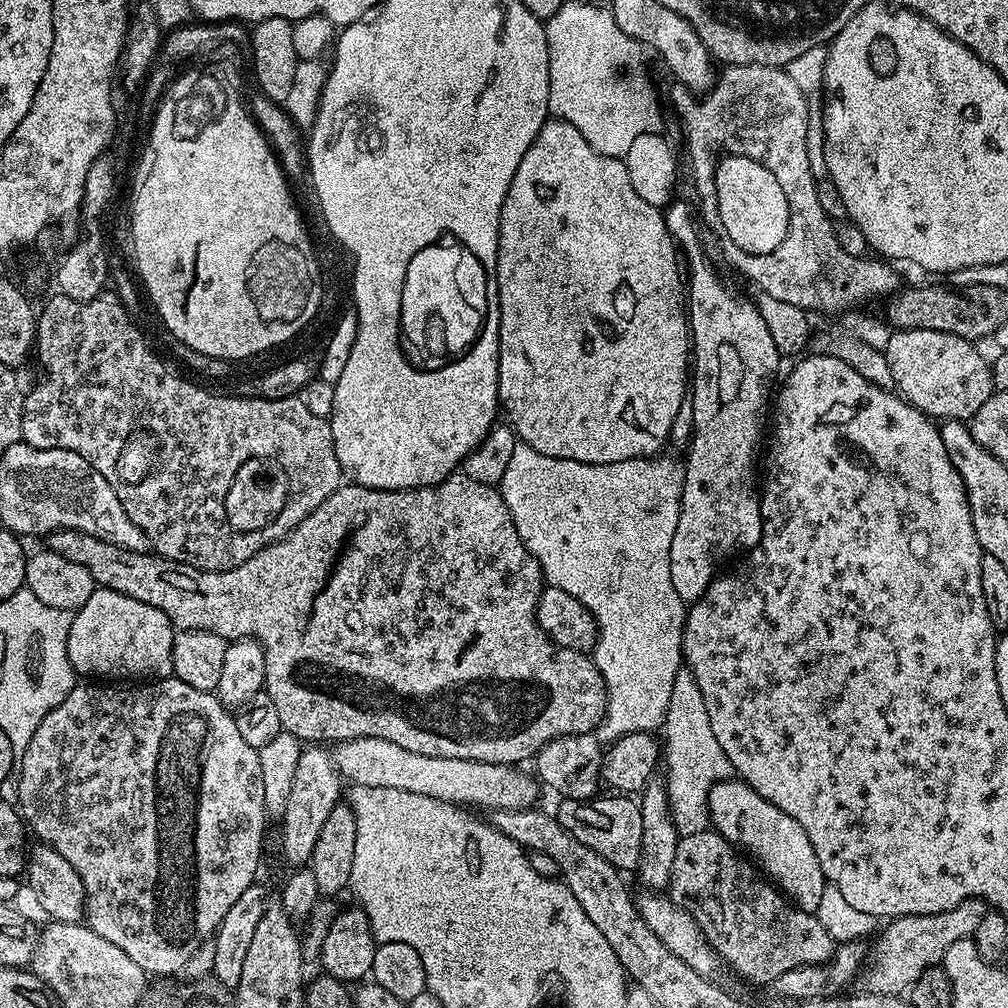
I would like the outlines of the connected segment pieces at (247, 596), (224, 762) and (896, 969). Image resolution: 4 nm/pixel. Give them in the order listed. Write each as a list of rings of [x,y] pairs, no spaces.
[[[462,470],[453,472],[437,484],[406,490],[378,490],[351,482],[341,483],[340,488],[322,502],[322,506],[298,522],[298,526],[289,530],[281,540],[267,544],[254,554],[254,558],[246,558],[242,566],[221,572],[203,572],[194,566],[167,560],[164,556],[135,552],[73,528],[60,528],[48,533],[46,543],[47,551],[62,554],[62,558],[78,562],[78,566],[86,566],[97,586],[126,594],[126,598],[138,598],[138,602],[146,602],[146,606],[162,610],[162,614],[170,618],[173,629],[182,632],[210,630],[210,634],[218,634],[229,642],[246,639],[259,642],[266,654],[264,691],[278,710],[283,731],[301,742],[339,742],[369,736],[386,738],[386,742],[414,750],[414,754],[430,754],[430,758],[466,758],[520,766],[525,763],[523,760],[531,761],[546,742],[554,742],[554,738],[570,734],[595,733],[604,719],[608,695],[595,659],[586,652],[559,648],[538,626],[536,607],[546,587],[544,571],[534,554],[526,550],[522,538],[518,538],[504,495],[499,487],[474,482],[474,478]]]
[[[175,678],[155,682],[140,682],[135,686],[117,686],[112,682],[80,682],[70,690],[68,697],[57,708],[50,710],[50,714],[46,714],[46,718],[42,718],[38,730],[34,730],[34,738],[30,738],[26,750],[19,757],[18,772],[19,768],[20,785],[16,788],[17,797],[15,796],[18,801],[18,811],[25,825],[30,829],[31,835],[33,832],[40,839],[37,841],[41,845],[58,850],[58,854],[62,854],[62,858],[66,858],[66,862],[70,862],[70,866],[74,866],[74,870],[78,870],[78,878],[82,878],[82,886],[84,887],[84,920],[88,927],[94,930],[94,934],[106,938],[106,942],[114,942],[114,946],[118,946],[118,950],[124,951],[132,961],[138,962],[138,966],[142,966],[145,974],[151,974],[153,977],[155,977],[154,975],[160,976],[156,978],[172,978],[175,972],[177,974],[183,973],[186,962],[190,961],[194,952],[215,937],[216,929],[220,927],[222,918],[226,918],[226,910],[230,910],[230,906],[234,906],[234,902],[238,902],[238,898],[242,898],[242,893],[247,888],[253,887],[255,880],[252,879],[255,878],[256,871],[260,868],[260,855],[264,852],[266,790],[262,786],[262,762],[257,748],[248,745],[243,740],[242,734],[238,731],[238,726],[236,725],[236,716],[224,707],[224,703],[220,701],[220,697],[215,692],[194,690],[194,686],[186,686],[186,682]]]
[[[967,900],[949,912],[922,914],[921,916],[898,916],[889,919],[885,923],[888,925],[885,926],[884,933],[882,933],[882,928],[879,935],[875,937],[875,940],[877,939],[876,945],[871,945],[870,955],[867,957],[866,967],[862,972],[862,980],[864,978],[863,991],[874,995],[903,997],[905,993],[912,989],[914,982],[918,982],[918,978],[922,978],[926,969],[935,968],[943,961],[946,950],[950,950],[950,946],[954,946],[954,942],[972,937],[974,930],[978,930],[978,922],[982,922],[985,911],[985,901]]]

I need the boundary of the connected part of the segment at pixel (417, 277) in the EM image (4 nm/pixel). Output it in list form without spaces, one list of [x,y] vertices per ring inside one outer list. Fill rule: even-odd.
[[[438,231],[430,246],[418,250],[414,258],[410,258],[410,266],[406,266],[406,278],[402,286],[402,310],[400,311],[400,326],[402,336],[416,347],[416,352],[423,354],[426,349],[438,350],[442,342],[448,342],[448,346],[456,348],[466,344],[470,338],[462,338],[462,332],[452,332],[454,320],[466,320],[470,330],[474,330],[478,318],[468,318],[470,310],[466,304],[462,304],[462,294],[458,294],[454,284],[454,266],[460,262],[460,238],[452,231]],[[460,308],[466,308],[466,312],[460,314]],[[462,316],[462,318],[456,318]]]

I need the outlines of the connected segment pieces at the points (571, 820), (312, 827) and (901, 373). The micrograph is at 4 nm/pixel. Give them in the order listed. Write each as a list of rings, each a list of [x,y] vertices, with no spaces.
[[[607,794],[591,800],[561,799],[560,809],[555,809],[556,821],[562,825],[582,846],[590,846],[594,854],[602,854],[621,870],[635,869],[642,855],[642,814],[635,799],[624,794]]]
[[[314,744],[301,751],[294,778],[291,780],[290,792],[284,800],[284,811],[280,814],[282,854],[292,864],[290,866],[309,863],[322,827],[341,799],[340,784],[342,785],[342,777],[327,747]]]
[[[901,328],[893,331],[889,345],[886,346],[883,354],[896,383],[895,391],[909,404],[915,406],[925,416],[940,422],[946,420],[968,422],[974,414],[978,414],[978,409],[985,404],[986,398],[990,398],[994,391],[989,357],[984,357],[976,348],[979,347],[973,341],[954,334],[946,334],[938,330]]]

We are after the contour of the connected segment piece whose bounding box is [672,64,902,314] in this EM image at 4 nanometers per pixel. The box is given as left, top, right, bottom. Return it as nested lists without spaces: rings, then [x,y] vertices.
[[[729,64],[719,73],[718,79],[707,92],[703,93],[697,99],[693,93],[679,86],[673,87],[672,100],[676,103],[676,112],[680,115],[680,120],[684,123],[684,128],[688,131],[688,160],[692,163],[692,180],[696,183],[696,192],[700,196],[708,196],[708,198],[716,195],[716,162],[721,154],[730,156],[745,156],[746,158],[754,158],[754,162],[762,162],[762,166],[766,166],[766,170],[770,170],[770,174],[774,174],[774,178],[778,178],[779,184],[782,185],[782,191],[786,194],[786,202],[790,210],[790,222],[788,223],[788,233],[782,242],[782,246],[778,246],[778,250],[774,250],[770,254],[762,254],[755,256],[754,254],[746,254],[746,250],[738,250],[732,248],[732,264],[745,276],[748,280],[753,280],[755,287],[767,292],[773,298],[779,301],[790,302],[793,306],[798,306],[805,310],[808,314],[814,312],[842,312],[847,313],[849,310],[859,309],[859,304],[868,304],[871,300],[883,301],[885,298],[891,298],[900,291],[902,281],[900,276],[895,272],[891,263],[885,262],[880,258],[871,258],[872,260],[863,260],[860,256],[855,256],[852,252],[847,252],[840,245],[838,237],[832,233],[832,224],[828,221],[828,216],[824,213],[824,204],[820,201],[820,192],[816,189],[818,177],[810,170],[810,157],[806,155],[806,126],[808,125],[808,111],[806,110],[806,98],[802,98],[802,90],[798,90],[798,86],[792,79],[790,74],[783,67],[775,68],[774,66],[766,66],[765,64]]]

